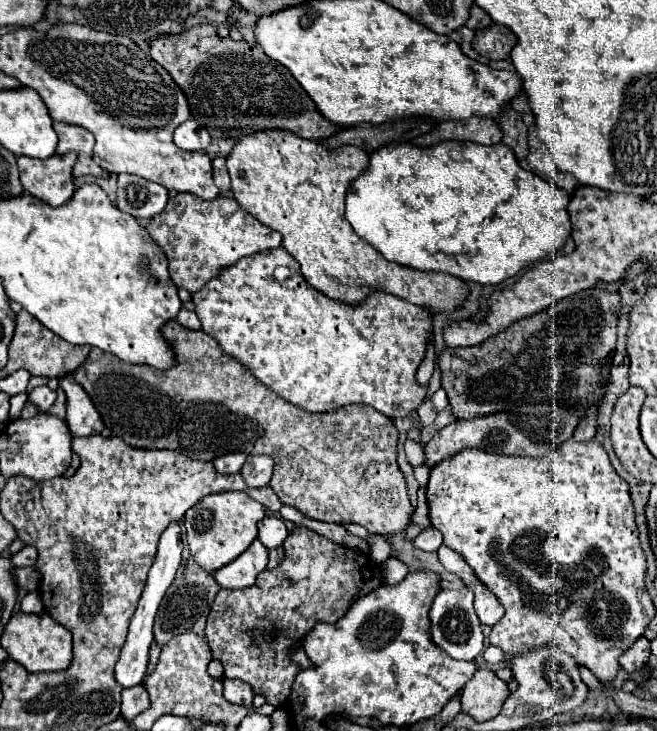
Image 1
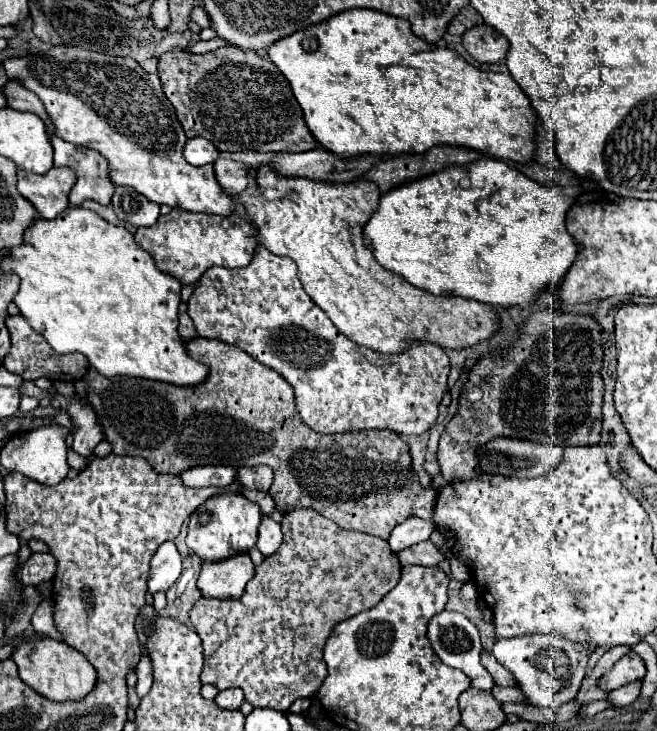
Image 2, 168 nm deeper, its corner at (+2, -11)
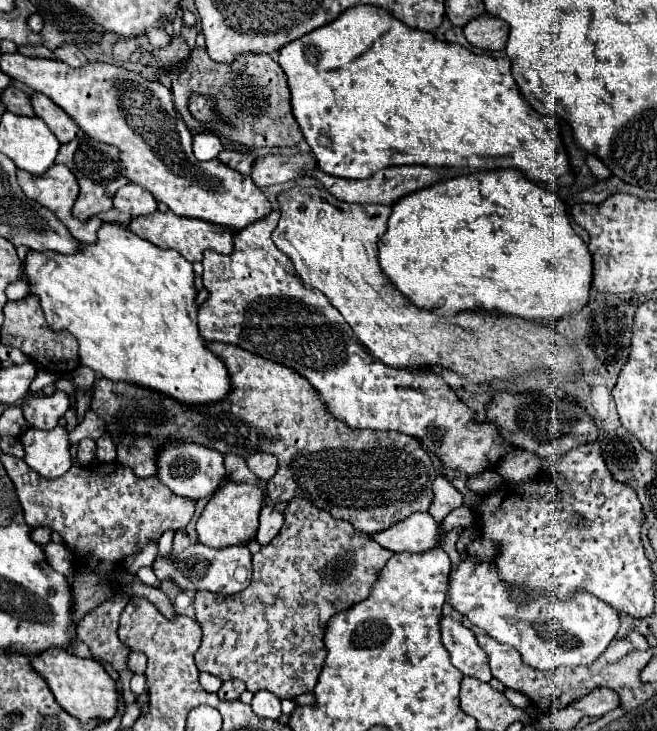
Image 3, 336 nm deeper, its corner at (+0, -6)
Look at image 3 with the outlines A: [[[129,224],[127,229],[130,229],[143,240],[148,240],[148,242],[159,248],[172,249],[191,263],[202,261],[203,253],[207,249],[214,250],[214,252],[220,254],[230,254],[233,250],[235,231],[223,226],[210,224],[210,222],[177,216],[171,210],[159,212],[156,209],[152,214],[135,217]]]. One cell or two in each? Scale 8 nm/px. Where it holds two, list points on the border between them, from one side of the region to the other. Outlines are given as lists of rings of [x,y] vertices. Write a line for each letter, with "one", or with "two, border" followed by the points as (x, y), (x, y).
A: one

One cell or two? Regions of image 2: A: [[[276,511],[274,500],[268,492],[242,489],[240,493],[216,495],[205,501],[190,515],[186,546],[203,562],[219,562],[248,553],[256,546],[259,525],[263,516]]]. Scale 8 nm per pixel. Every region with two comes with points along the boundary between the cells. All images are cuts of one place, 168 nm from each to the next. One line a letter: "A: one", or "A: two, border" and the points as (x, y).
A: two, border (240, 494), (255, 502), (263, 515)

